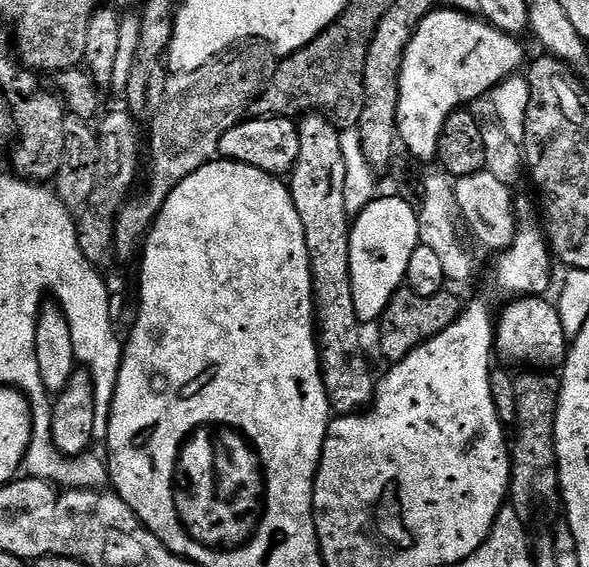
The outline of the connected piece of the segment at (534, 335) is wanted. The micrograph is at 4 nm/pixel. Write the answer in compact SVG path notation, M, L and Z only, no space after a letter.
M516 297L504 312L499 312L498 322L494 327L494 351L497 356L509 359L512 363L528 363L524 365L535 365L540 369L548 369L551 363L559 364L565 358L570 346L570 340L564 334L562 321L560 320L559 310L547 303L544 297Z

